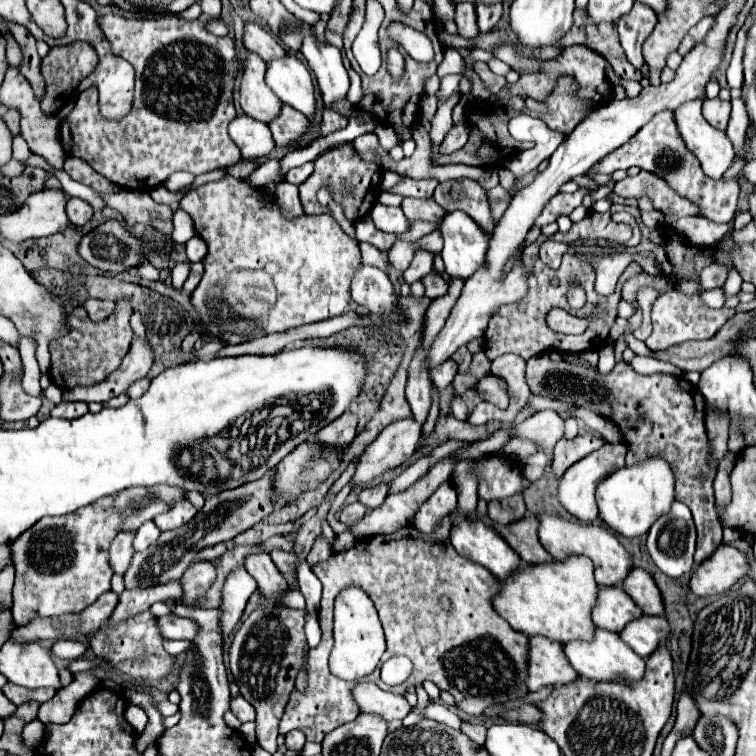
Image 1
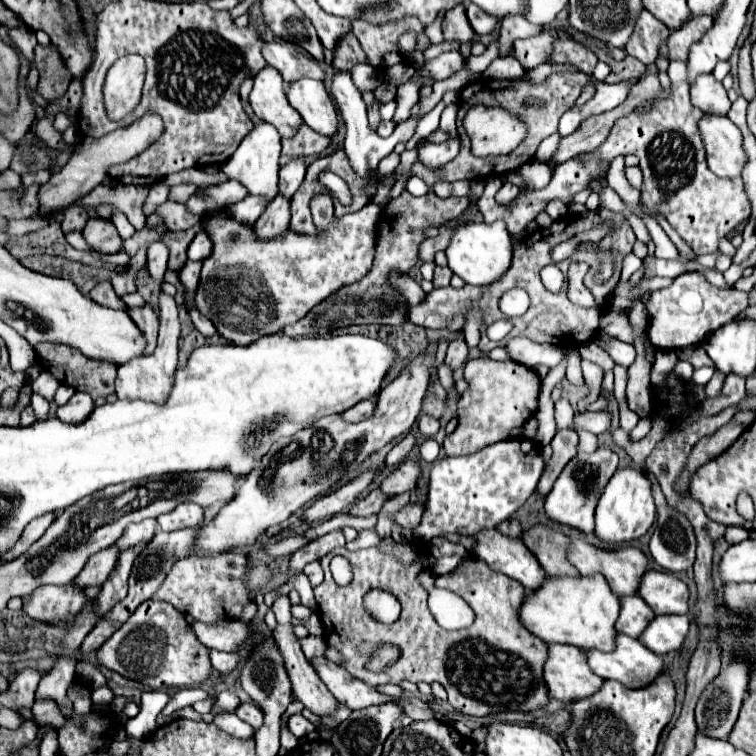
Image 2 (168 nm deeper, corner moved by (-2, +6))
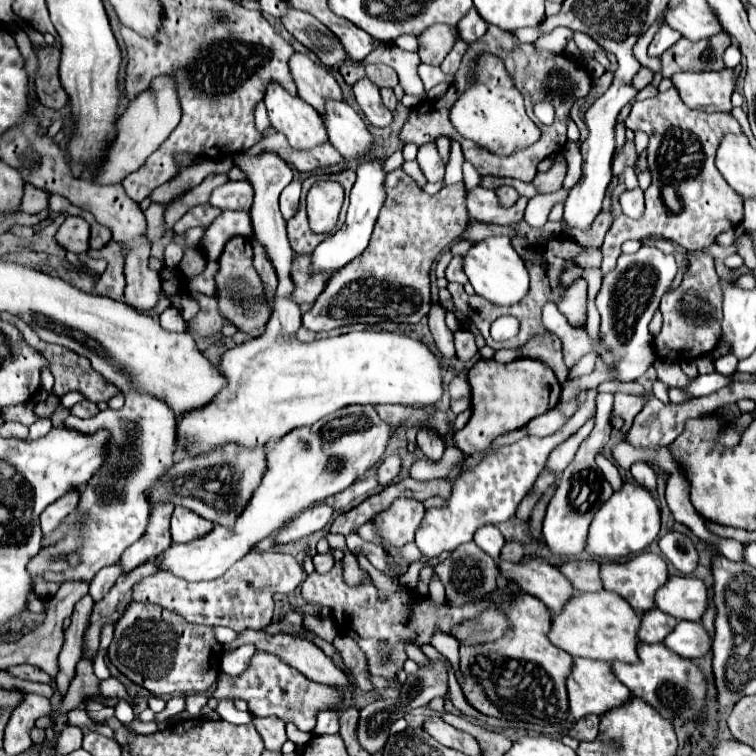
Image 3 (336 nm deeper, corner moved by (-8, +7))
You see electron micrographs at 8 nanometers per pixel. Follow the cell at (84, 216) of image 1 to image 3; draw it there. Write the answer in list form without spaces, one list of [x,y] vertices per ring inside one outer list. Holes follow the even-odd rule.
[[[67,215],[63,225],[55,235],[57,243],[71,253],[85,253],[89,249],[89,223],[83,217]]]

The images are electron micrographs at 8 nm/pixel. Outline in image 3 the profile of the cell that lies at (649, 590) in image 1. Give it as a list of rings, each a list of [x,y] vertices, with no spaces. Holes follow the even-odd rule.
[[[669,577],[655,595],[657,609],[675,615],[677,619],[699,621],[707,611],[707,587],[697,577]]]

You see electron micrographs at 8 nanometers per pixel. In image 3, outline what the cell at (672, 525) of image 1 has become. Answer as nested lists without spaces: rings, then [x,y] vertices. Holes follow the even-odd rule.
[[[667,533],[665,537],[659,539],[659,547],[663,551],[663,555],[683,573],[683,575],[689,575],[695,571],[697,567],[697,551],[695,551],[695,545],[693,541],[687,537],[687,535],[681,535],[681,533]]]

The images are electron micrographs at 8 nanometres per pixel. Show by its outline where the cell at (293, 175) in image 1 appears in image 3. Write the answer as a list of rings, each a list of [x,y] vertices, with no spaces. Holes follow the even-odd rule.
[[[291,181],[283,189],[283,193],[279,197],[279,209],[281,209],[285,221],[289,221],[297,213],[297,209],[299,209],[299,193],[301,193],[301,181]]]

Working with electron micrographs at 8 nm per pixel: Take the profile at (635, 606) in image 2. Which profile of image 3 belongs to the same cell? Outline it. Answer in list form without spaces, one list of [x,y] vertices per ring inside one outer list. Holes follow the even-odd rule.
[[[651,609],[641,617],[641,629],[639,629],[639,639],[643,643],[661,643],[667,633],[677,625],[677,619],[659,611]]]

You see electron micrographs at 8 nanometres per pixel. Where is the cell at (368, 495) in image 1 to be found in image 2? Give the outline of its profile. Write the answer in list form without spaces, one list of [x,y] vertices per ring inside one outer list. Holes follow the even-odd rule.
[[[407,460],[407,464],[403,462],[401,466],[397,466],[383,482],[381,482],[381,492],[385,492],[387,496],[397,496],[403,492],[411,492],[417,486],[417,478],[419,478],[419,464],[413,460]]]

